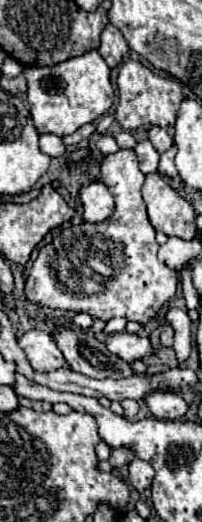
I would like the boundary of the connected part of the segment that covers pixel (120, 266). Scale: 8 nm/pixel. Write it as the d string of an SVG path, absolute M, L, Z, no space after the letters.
M118 150L114 154L104 156L100 164L100 182L104 182L114 196L114 212L108 220L100 224L70 224L56 232L52 242L48 242L44 248L40 248L32 270L24 284L26 300L44 306L44 308L62 308L72 312L86 312L94 320L108 322L110 318L122 316L126 320L134 320L140 324L150 322L162 306L174 296L178 286L178 272L170 270L166 264L162 264L156 258L158 244L154 238L154 228L146 216L146 204L142 200L140 188L144 184L144 174L138 168L138 160L134 150Z

